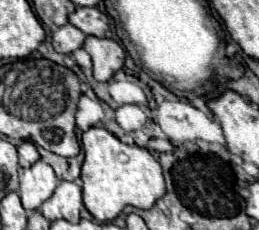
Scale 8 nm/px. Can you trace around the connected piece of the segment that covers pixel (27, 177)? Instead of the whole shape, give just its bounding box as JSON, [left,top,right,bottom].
[18,159,58,209]

